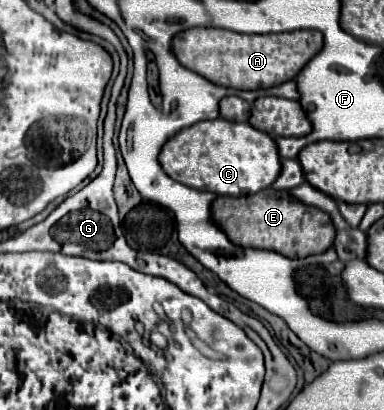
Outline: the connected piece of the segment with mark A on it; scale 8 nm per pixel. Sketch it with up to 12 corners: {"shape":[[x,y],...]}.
{"shape":[[193,27],[171,51],[221,87],[295,79],[319,31],[241,35]]}

